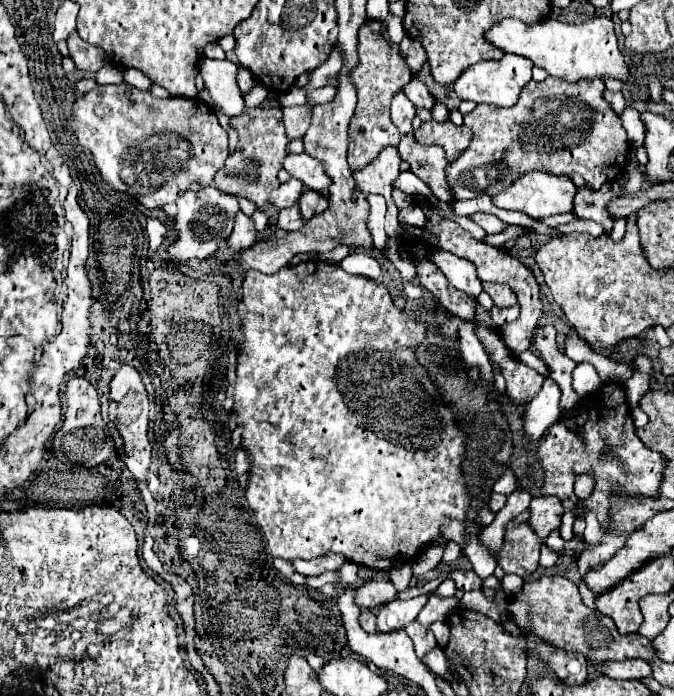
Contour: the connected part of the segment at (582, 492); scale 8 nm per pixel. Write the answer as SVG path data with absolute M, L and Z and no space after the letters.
M579 476L575 482L575 494L580 500L587 499L593 490L593 478L591 476Z

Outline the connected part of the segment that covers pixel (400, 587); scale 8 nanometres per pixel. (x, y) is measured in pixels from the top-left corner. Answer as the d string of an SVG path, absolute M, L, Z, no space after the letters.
M405 563L399 568L394 568L390 571L390 580L398 592L405 591L409 588L411 575L407 573L407 567L411 567Z

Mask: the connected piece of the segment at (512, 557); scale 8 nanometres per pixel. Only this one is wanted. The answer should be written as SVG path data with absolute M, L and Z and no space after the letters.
M507 524L505 542L497 562L503 566L505 574L515 572L525 578L539 568L539 552L541 552L541 538L533 536L533 528L529 524L521 526Z

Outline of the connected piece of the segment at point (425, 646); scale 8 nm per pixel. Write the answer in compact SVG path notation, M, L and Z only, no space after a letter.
M417 622L407 624L407 626L405 626L405 632L413 638L417 658L421 658L421 660L423 660L423 654L429 654L433 648L437 648L437 640L435 640L433 632L431 632L431 630L421 628Z

